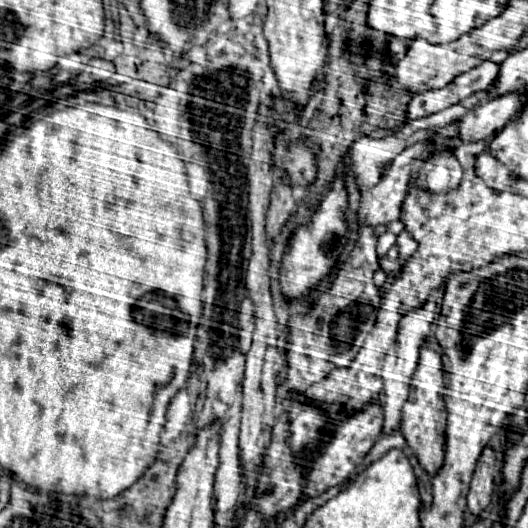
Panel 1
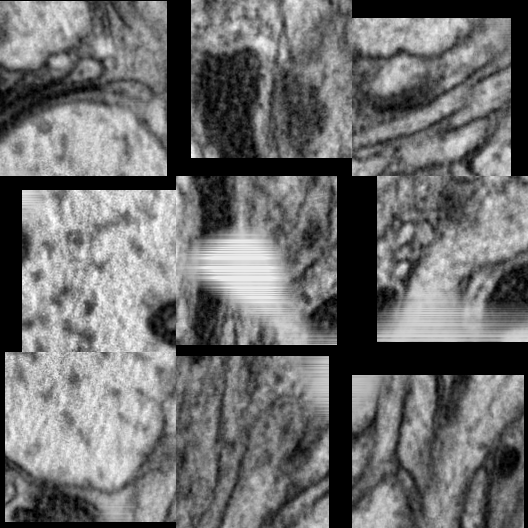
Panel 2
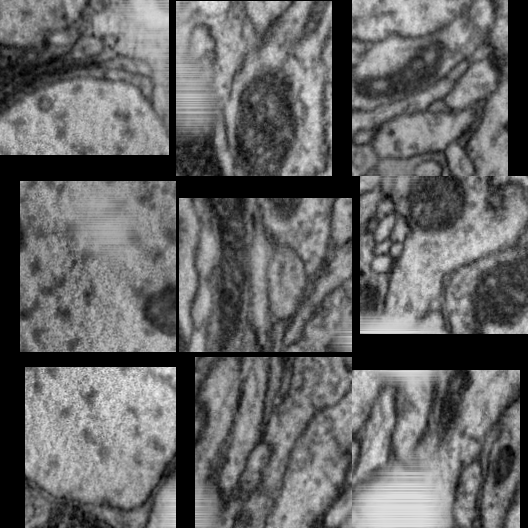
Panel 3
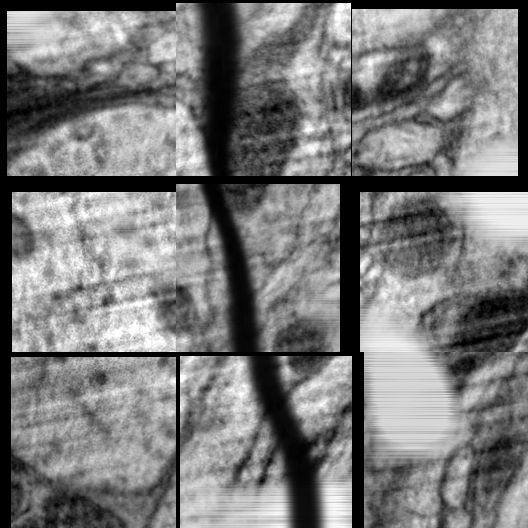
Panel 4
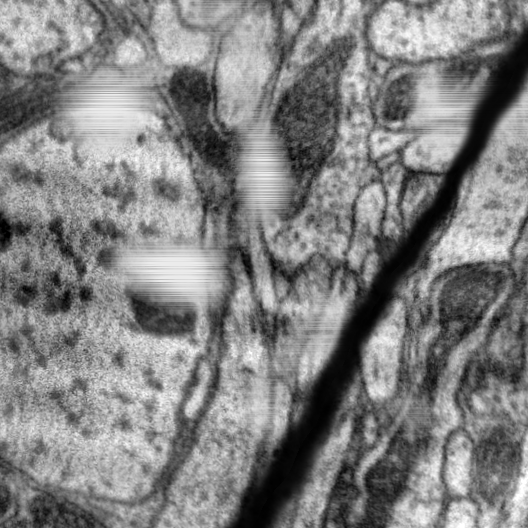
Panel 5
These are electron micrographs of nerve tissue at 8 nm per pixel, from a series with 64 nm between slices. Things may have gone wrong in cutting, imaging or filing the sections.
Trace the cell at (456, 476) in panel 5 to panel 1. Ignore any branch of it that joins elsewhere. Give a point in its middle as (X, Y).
(482, 490)

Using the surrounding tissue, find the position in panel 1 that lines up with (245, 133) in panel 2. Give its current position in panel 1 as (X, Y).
(230, 152)

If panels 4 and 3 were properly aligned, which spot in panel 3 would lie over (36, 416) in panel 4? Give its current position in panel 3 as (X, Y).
(33, 427)

